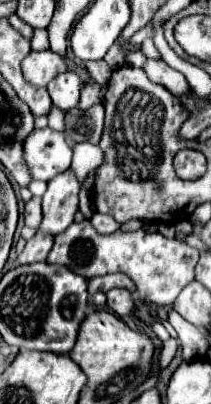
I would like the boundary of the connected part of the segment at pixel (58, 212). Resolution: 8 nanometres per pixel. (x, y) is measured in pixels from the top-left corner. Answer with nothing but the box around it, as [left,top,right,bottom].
[40,168,80,236]

